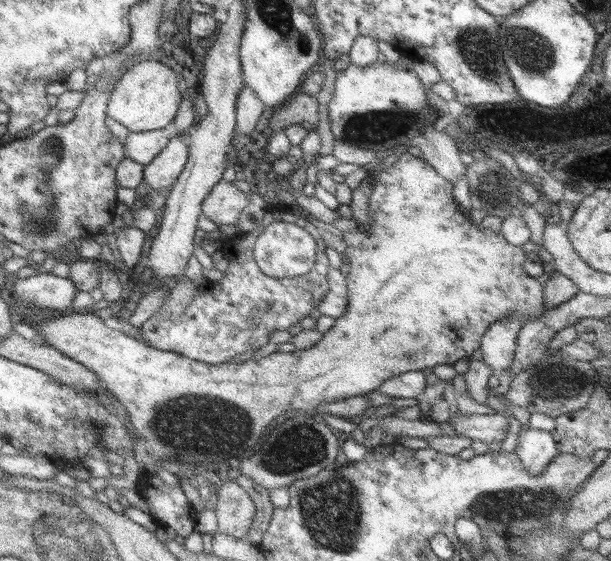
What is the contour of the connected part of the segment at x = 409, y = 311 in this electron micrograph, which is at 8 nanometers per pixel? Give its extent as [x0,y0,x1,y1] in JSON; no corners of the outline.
[38,149,554,474]

